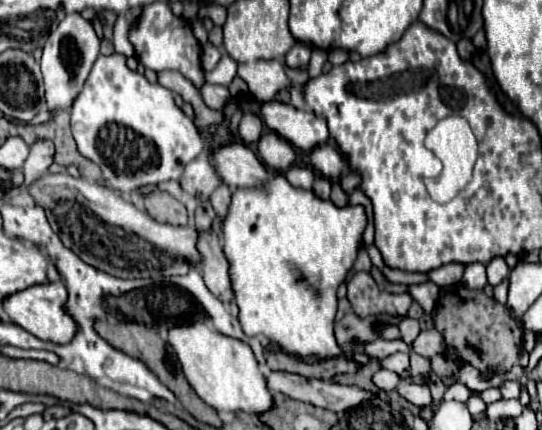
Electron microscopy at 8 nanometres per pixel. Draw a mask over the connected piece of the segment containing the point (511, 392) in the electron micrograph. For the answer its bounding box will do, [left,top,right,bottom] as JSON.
[499,380,521,398]

